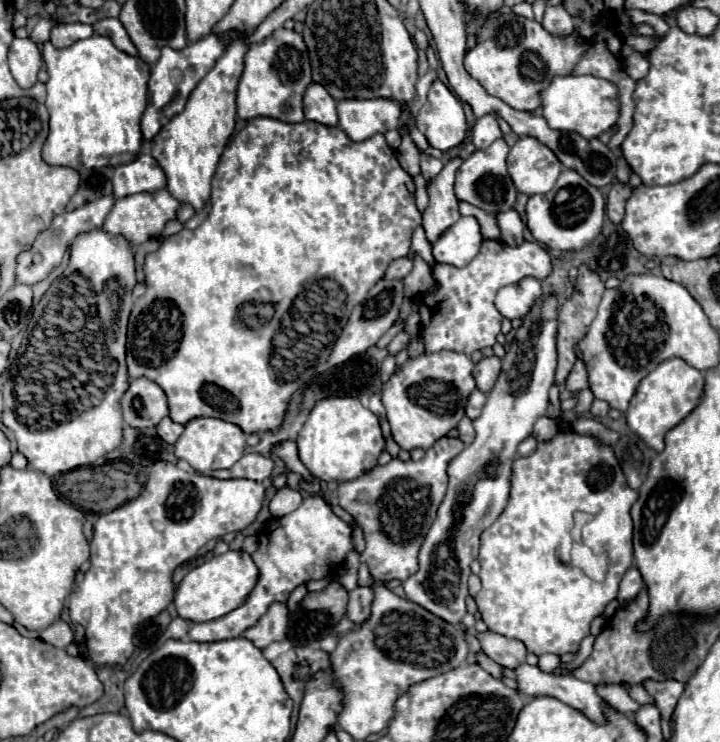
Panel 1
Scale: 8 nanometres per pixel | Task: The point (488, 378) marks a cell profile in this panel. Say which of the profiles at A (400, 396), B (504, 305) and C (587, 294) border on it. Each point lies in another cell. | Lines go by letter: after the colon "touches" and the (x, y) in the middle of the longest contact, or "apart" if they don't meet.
A: touches (472, 376)
B: apart
C: apart

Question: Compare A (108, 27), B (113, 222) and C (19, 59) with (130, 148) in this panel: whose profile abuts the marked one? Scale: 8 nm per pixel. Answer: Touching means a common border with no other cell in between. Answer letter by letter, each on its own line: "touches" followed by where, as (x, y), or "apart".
A: touches (115, 45)
B: apart
C: touches (42, 56)

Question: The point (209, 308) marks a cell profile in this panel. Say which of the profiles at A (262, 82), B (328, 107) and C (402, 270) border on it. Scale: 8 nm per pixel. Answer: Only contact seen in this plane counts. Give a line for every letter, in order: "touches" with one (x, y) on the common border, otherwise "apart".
A: touches (276, 119)
B: touches (320, 123)
C: touches (393, 261)

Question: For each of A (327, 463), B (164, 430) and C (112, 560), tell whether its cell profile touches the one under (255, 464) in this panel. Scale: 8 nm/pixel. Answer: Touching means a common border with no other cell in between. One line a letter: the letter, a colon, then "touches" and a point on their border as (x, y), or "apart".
A: apart
B: apart
C: touches (235, 478)

